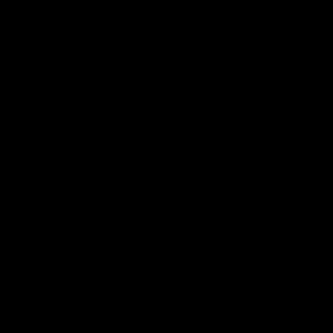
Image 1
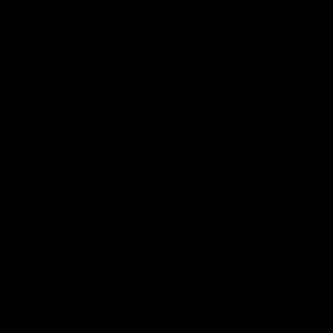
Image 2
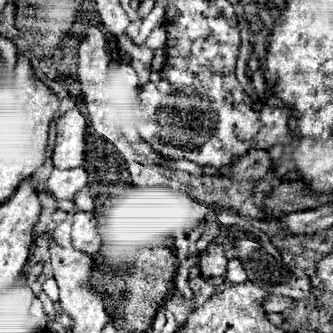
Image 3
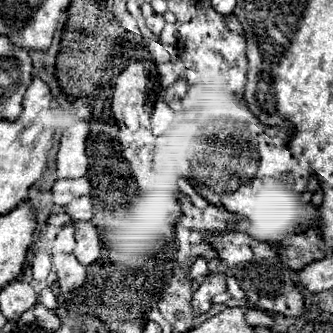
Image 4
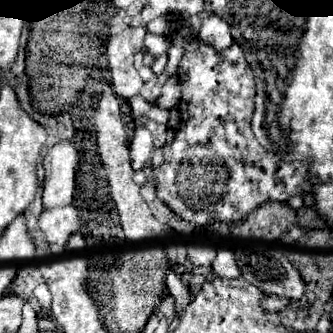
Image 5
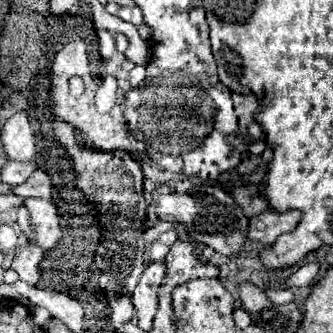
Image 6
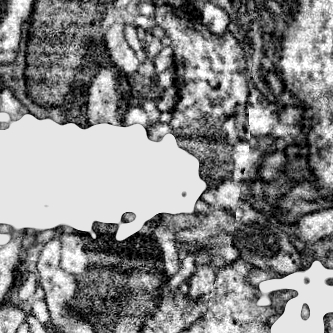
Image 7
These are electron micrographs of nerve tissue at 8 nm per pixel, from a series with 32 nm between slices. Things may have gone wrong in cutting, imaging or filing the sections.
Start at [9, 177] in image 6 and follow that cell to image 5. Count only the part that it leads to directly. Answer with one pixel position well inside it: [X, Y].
[59, 224]

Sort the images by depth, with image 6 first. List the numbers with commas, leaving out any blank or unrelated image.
6, 4, 7, 3, 5

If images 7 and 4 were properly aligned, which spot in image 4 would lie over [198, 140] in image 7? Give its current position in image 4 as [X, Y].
[223, 140]

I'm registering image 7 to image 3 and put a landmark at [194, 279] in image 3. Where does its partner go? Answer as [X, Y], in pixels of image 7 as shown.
[184, 296]

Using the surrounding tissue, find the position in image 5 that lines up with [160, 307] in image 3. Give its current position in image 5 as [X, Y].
[151, 308]

